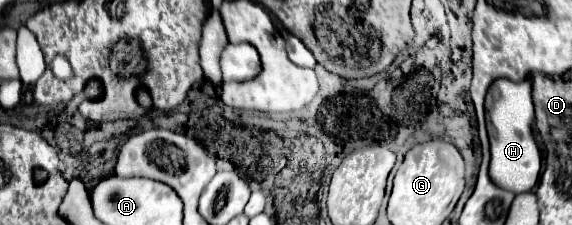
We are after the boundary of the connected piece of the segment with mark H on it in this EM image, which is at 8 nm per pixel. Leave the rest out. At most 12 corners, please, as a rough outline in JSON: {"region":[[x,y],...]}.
{"region":[[499,78],[485,100],[489,178],[535,188],[531,82]]}

